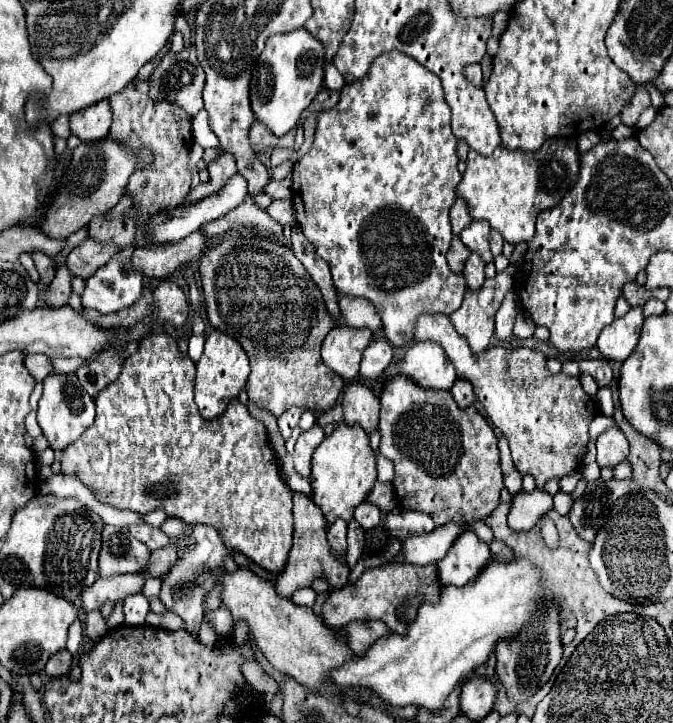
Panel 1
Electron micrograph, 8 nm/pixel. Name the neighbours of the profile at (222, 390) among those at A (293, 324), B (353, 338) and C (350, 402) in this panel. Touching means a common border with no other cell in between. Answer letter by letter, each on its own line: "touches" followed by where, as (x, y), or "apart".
A: touches (242, 350)
B: apart
C: apart

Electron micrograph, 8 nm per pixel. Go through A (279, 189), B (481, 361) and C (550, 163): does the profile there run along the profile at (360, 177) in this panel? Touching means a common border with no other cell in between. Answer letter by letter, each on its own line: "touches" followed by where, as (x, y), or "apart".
A: touches (291, 188)
B: touches (426, 315)
C: touches (458, 185)

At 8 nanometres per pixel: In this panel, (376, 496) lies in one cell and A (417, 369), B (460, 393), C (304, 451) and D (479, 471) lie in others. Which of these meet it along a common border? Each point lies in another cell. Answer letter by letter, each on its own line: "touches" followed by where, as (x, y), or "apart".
A: apart
B: apart
C: apart
D: touches (394, 494)

